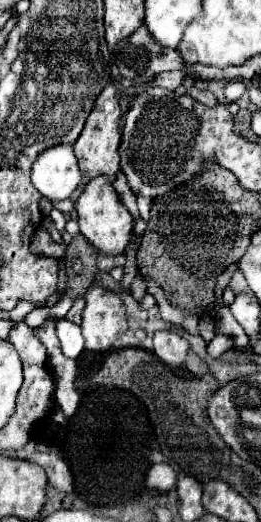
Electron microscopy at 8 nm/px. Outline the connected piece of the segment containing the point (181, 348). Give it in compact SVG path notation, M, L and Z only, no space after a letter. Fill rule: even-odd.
M157 330L153 334L153 350L155 354L169 366L183 366L185 356L189 352L189 344L173 330Z

